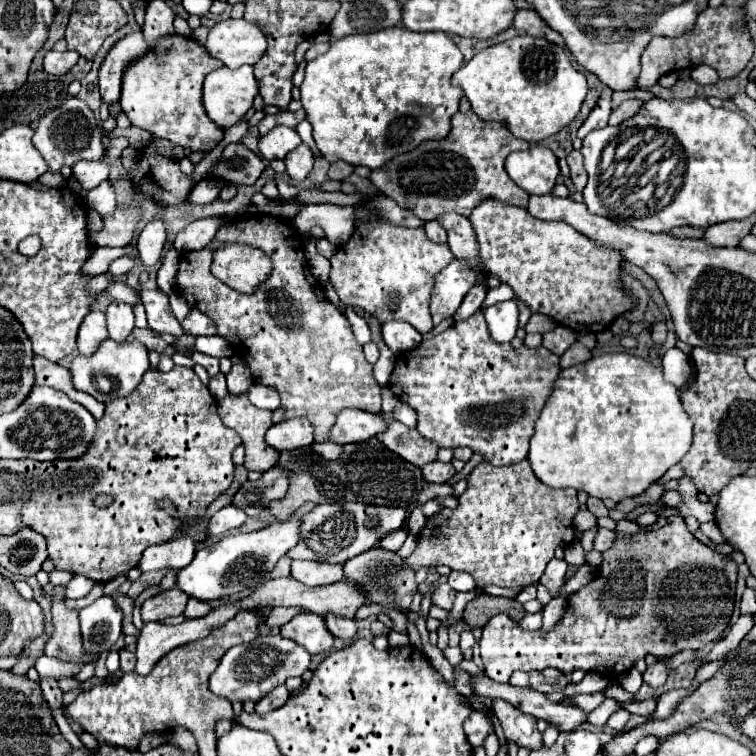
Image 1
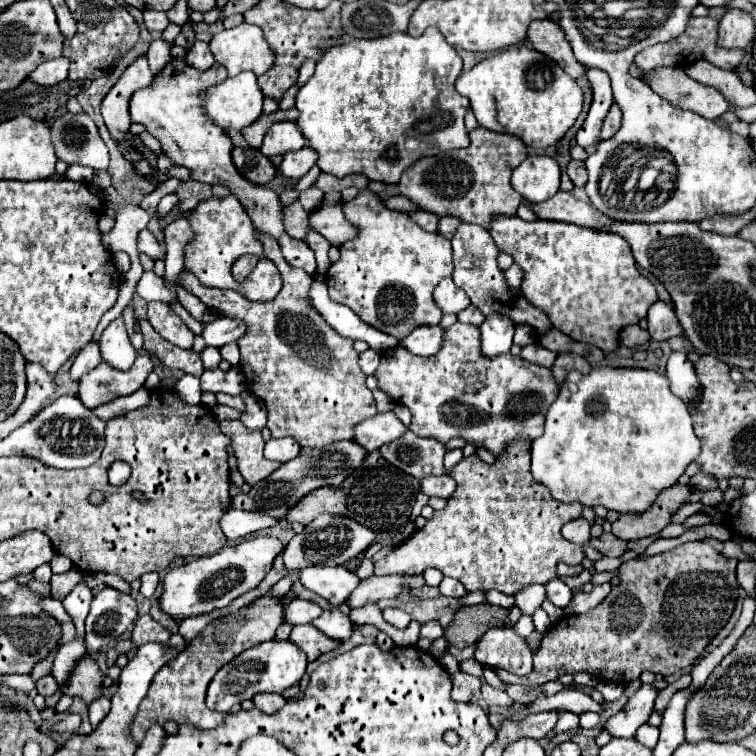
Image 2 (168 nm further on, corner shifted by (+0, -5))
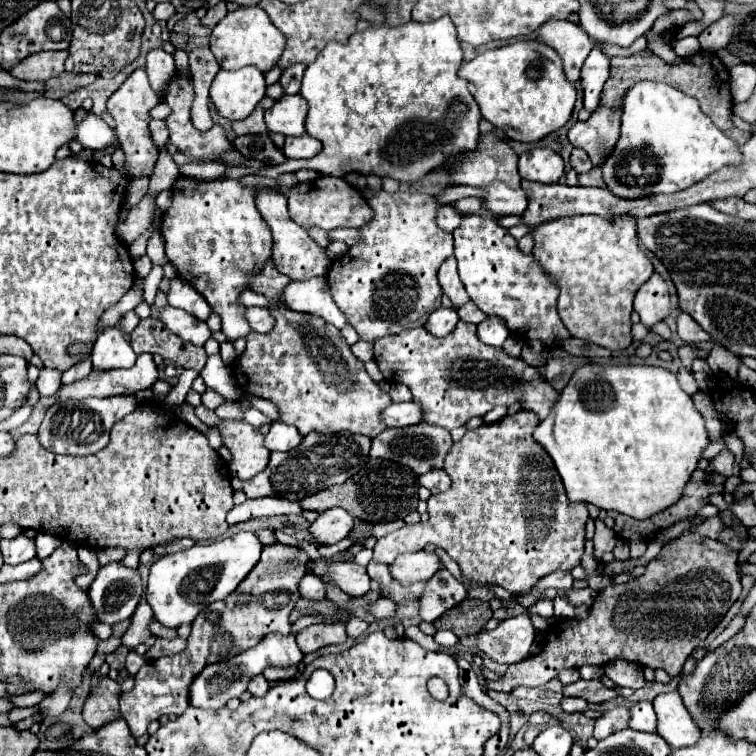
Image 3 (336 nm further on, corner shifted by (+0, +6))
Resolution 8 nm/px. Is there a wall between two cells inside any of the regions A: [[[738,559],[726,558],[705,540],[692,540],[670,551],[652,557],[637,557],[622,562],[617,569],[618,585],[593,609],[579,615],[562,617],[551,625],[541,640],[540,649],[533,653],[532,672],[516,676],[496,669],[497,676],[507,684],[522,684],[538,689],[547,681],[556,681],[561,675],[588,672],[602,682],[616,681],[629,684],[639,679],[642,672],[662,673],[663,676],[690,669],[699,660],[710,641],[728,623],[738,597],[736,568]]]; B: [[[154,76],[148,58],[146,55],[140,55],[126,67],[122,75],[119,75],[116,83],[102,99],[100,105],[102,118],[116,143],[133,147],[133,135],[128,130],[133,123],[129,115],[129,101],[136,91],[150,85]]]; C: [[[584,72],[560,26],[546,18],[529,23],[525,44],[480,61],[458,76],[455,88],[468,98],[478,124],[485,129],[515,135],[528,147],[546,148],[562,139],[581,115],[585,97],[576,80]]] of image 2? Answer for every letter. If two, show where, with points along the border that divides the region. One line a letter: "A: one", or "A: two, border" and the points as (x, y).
A: one
B: one
C: two, border (525, 44), (553, 59), (575, 80)

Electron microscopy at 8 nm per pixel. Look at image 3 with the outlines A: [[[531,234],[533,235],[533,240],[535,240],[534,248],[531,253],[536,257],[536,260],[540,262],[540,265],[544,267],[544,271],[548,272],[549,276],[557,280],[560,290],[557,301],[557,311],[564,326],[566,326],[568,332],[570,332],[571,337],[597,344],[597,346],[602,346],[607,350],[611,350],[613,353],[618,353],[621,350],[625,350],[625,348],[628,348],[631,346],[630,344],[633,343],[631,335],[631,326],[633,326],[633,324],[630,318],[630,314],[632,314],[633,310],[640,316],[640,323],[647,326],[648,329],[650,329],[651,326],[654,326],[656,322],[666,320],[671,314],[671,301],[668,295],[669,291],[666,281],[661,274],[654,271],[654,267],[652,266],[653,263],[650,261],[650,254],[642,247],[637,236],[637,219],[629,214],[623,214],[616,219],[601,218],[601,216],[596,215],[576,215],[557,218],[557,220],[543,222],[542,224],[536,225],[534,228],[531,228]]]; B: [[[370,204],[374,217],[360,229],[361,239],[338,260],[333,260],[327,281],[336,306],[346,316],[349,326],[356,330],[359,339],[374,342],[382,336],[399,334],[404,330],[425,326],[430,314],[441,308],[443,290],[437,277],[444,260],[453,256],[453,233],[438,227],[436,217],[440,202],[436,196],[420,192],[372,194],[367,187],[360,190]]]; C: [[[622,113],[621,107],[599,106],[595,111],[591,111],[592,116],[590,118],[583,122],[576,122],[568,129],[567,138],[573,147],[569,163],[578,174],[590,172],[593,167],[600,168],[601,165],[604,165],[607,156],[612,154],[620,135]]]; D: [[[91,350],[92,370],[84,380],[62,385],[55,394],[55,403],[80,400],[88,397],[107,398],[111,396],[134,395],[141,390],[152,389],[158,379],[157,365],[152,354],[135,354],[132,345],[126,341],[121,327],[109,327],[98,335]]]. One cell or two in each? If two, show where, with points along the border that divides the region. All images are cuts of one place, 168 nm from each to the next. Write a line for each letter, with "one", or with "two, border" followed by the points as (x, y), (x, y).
A: two, border (654, 271), (635, 292), (632, 302), (633, 309)
B: one
C: two, border (573, 149), (580, 148), (588, 156), (593, 166)
D: two, border (137, 355), (135, 362), (130, 367), (91, 373)

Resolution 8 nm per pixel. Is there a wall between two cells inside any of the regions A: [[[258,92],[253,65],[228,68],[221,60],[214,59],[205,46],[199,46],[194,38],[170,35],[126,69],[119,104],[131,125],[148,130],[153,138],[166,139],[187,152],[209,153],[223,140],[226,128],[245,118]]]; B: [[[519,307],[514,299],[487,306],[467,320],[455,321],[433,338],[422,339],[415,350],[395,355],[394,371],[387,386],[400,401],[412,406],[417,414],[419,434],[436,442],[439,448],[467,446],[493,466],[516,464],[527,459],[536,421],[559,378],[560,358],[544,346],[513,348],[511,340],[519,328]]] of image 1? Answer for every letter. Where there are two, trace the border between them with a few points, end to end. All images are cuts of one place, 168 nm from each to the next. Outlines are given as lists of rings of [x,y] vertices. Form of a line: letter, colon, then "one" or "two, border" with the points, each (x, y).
A: two, border (224, 66), (212, 70), (201, 83), (201, 101), (204, 113), (224, 130)
B: two, border (483, 311), (482, 314), (488, 335), (500, 344), (504, 342), (509, 343)

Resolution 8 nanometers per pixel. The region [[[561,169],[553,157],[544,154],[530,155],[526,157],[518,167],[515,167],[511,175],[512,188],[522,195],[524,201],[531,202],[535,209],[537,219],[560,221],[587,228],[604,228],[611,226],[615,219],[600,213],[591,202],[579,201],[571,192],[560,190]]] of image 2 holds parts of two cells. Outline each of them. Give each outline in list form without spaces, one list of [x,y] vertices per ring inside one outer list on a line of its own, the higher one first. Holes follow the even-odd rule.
[[[536,154],[513,169],[511,184],[524,201],[540,203],[560,190],[560,176],[560,166],[553,157]]]
[[[557,191],[556,195],[541,201],[531,203],[537,219],[560,221],[587,228],[604,228],[611,226],[615,219],[600,213],[591,202],[579,201],[571,192]]]

